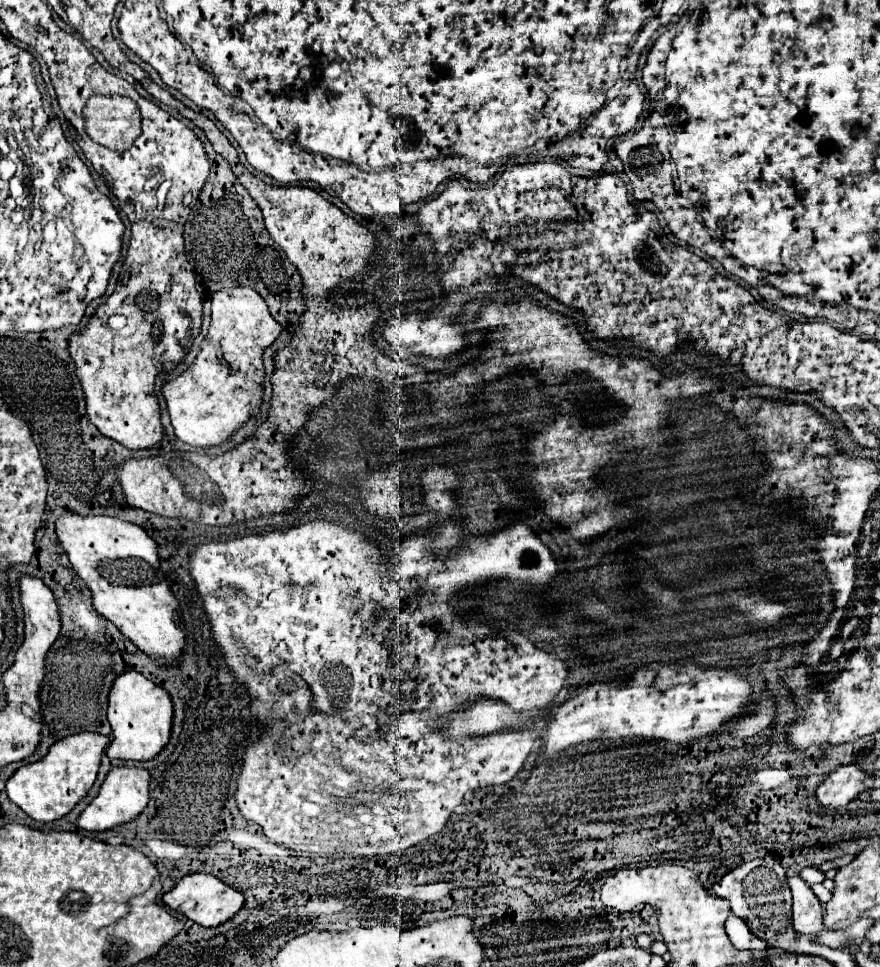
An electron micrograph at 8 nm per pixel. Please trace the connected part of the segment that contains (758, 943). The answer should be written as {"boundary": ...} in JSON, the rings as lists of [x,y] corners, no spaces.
{"boundary":[[[728,916],[726,920],[726,934],[730,938],[730,942],[738,948],[738,950],[764,950],[768,944],[760,938],[756,938],[748,926],[744,924],[744,920],[740,920],[738,916]]]}

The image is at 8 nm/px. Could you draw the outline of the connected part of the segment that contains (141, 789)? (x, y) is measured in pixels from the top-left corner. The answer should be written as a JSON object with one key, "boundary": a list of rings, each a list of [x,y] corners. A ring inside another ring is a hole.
{"boundary":[[[112,768],[100,788],[100,794],[80,814],[78,826],[84,830],[90,830],[90,832],[98,832],[98,830],[102,832],[102,830],[112,830],[116,826],[136,820],[150,802],[148,786],[150,786],[148,770],[144,770],[144,768]]]}

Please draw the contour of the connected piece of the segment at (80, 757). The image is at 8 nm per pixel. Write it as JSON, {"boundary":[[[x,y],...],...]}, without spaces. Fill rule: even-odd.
{"boundary":[[[80,732],[56,742],[42,760],[26,764],[14,772],[14,776],[6,782],[8,798],[38,822],[54,822],[70,814],[96,782],[100,760],[108,744],[110,738],[96,732]]]}

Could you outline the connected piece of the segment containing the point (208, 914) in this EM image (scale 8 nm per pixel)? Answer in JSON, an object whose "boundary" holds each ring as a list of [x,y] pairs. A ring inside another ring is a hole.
{"boundary":[[[188,874],[188,876],[184,876],[170,892],[166,892],[162,896],[162,900],[168,908],[184,914],[186,918],[190,918],[196,924],[206,926],[206,928],[214,928],[214,926],[228,922],[238,910],[244,908],[244,902],[246,902],[242,892],[224,884],[222,880],[214,878],[212,874]]]}

